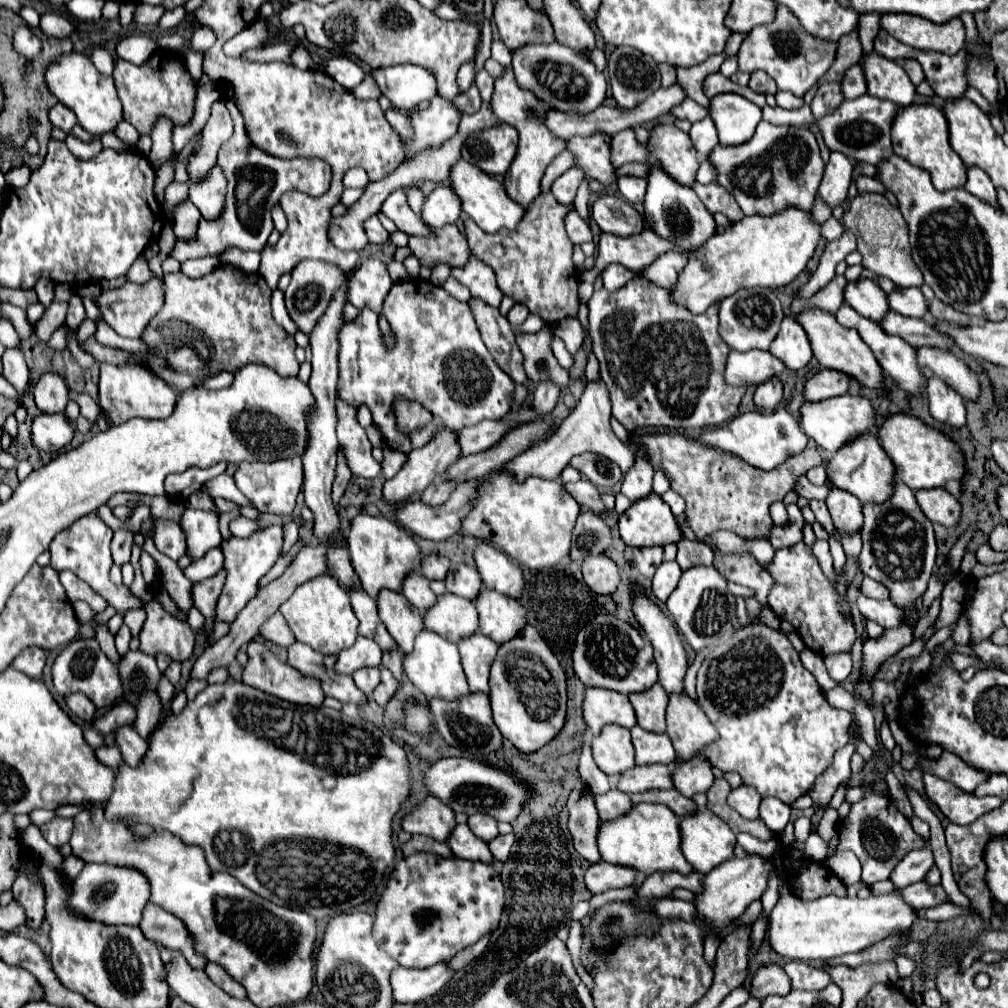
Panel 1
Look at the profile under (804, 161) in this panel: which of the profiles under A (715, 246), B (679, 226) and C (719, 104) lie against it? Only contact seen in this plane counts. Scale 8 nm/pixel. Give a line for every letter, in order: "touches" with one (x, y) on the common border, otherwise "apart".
A: touches (778, 210)
B: apart
C: touches (742, 143)

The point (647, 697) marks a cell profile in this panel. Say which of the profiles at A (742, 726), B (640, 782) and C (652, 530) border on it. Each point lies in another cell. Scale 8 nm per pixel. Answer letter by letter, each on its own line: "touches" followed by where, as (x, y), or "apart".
A: apart
B: apart
C: apart

